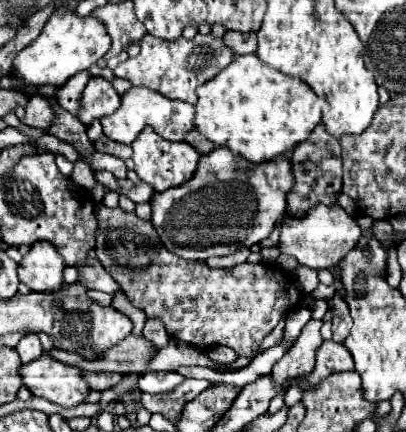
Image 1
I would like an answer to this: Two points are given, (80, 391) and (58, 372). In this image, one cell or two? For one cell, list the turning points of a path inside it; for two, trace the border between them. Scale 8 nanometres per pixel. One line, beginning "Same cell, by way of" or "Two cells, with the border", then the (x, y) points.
Same cell, by way of (60, 380)

